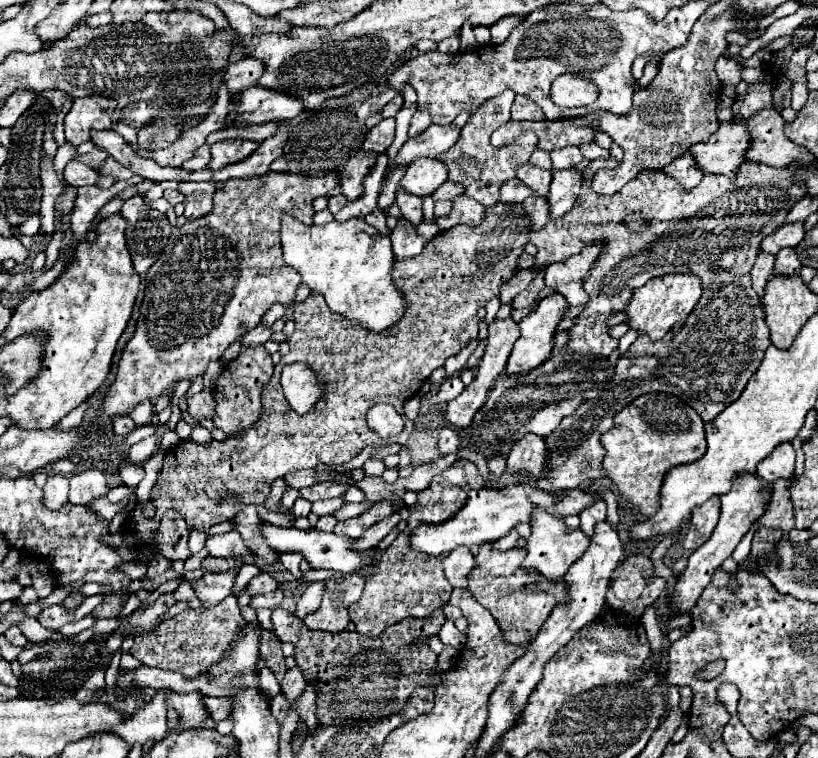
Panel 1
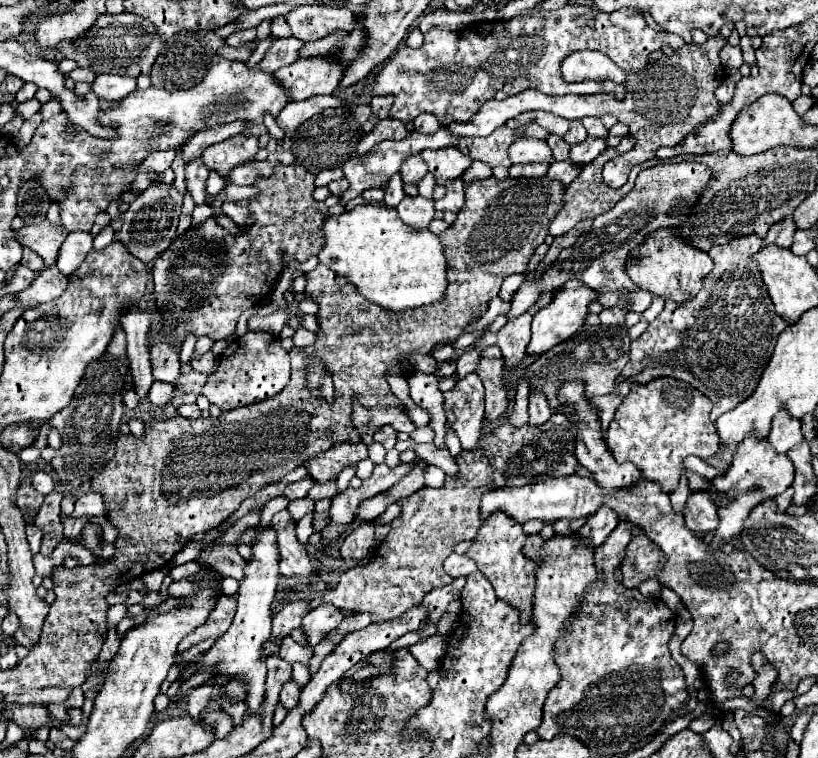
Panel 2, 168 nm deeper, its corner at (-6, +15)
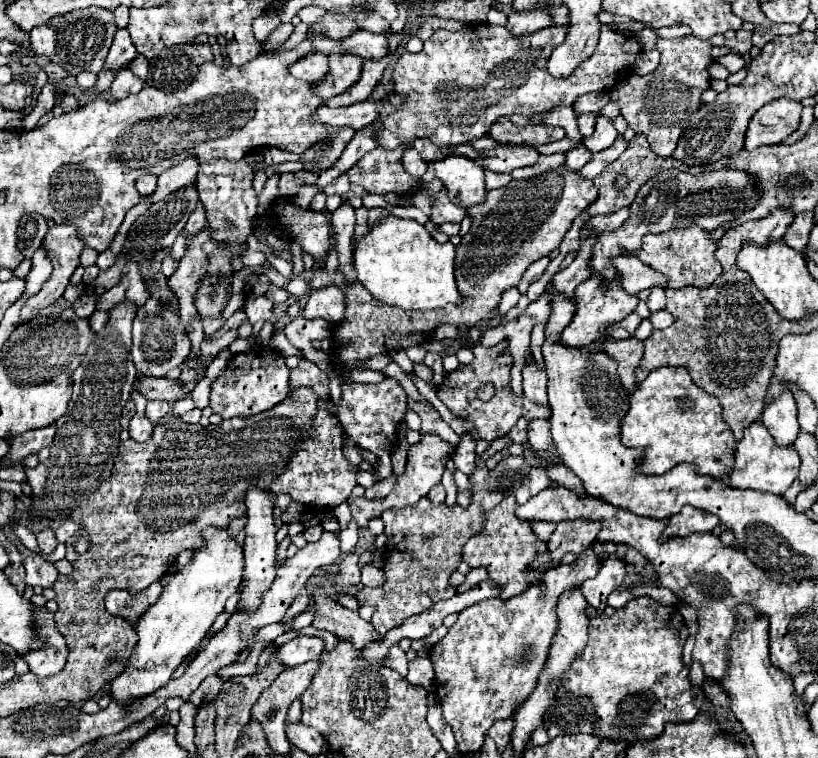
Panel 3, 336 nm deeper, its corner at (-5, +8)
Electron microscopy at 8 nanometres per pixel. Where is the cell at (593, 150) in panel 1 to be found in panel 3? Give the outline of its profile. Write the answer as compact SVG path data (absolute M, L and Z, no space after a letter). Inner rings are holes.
M582 114L580 118L578 118L578 128L580 128L580 134L584 136L584 138L588 138L588 136L592 136L592 132L594 132L594 120L596 120L596 114Z

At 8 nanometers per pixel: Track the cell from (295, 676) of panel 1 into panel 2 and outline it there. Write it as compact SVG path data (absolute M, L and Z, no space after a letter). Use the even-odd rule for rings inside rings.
M289 679L285 685L283 685L283 689L281 689L281 703L285 705L285 709L289 711L289 709L293 709L295 707L295 701L299 701L299 685L295 683L295 679Z

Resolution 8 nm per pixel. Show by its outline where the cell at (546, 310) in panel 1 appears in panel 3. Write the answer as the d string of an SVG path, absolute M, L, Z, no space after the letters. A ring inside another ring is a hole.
M616 272L614 280L610 282L610 290L602 288L602 276L594 274L590 280L586 280L586 284L580 284L576 288L576 316L574 320L568 324L568 328L564 328L562 332L562 338L560 342L566 344L566 346L576 346L576 348L582 348L582 346L588 346L592 342L598 342L606 328L624 320L628 314L632 314L638 306L638 296L636 294L628 294L624 288L622 288L622 274Z

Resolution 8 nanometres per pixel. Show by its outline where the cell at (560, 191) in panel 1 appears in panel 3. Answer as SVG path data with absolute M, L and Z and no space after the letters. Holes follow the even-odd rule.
M598 116L596 120L596 130L590 138L584 138L584 146L590 150L590 152L600 152L600 150L606 150L610 148L610 144L616 140L618 132L612 124L612 120L604 118L604 116Z

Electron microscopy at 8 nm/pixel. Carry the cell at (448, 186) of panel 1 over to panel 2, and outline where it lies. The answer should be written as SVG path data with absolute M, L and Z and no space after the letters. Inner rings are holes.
M473 161L473 163L471 163L471 167L461 175L461 179L463 179L465 183L471 183L471 181L475 181L475 179L485 179L487 175L491 177L491 167L489 167L487 163Z

